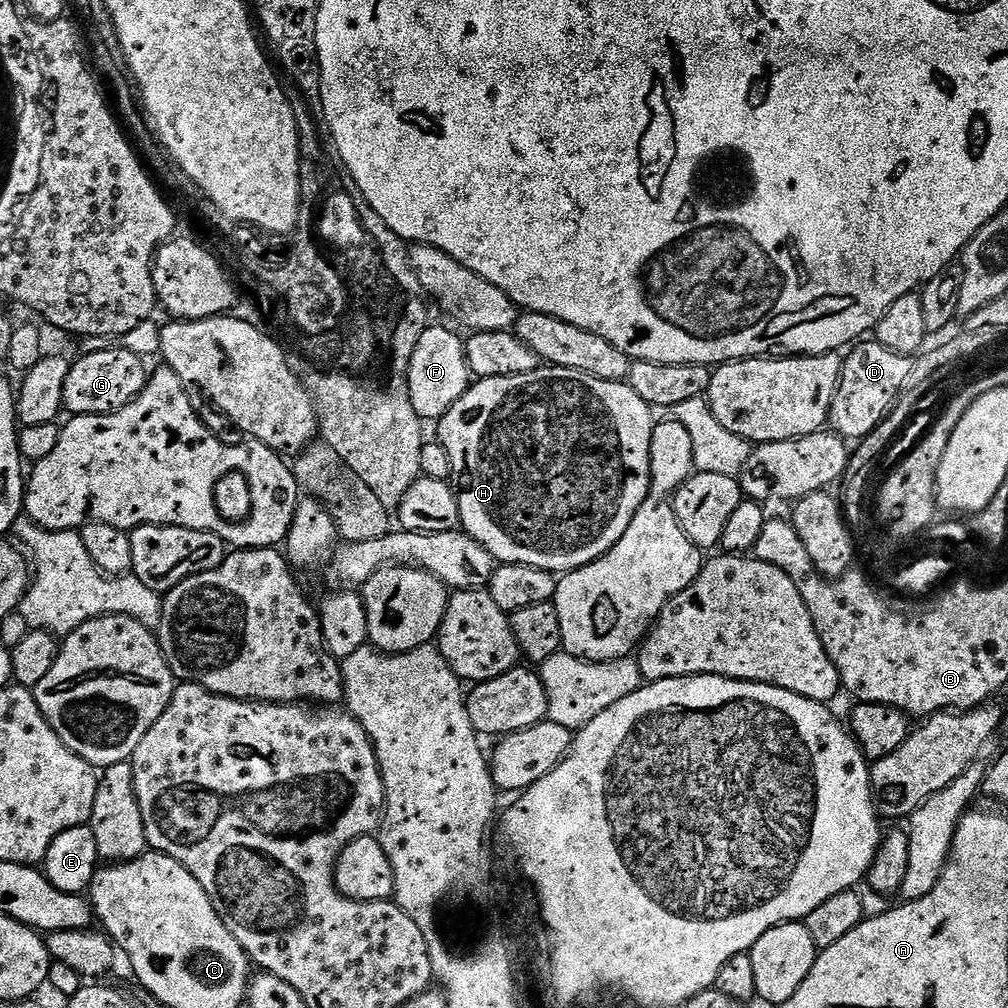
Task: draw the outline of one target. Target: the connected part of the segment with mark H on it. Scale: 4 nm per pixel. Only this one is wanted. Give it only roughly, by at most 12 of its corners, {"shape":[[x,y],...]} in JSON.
{"shape":[[477,379],[438,421],[500,564],[605,556],[652,485],[626,382]]}

